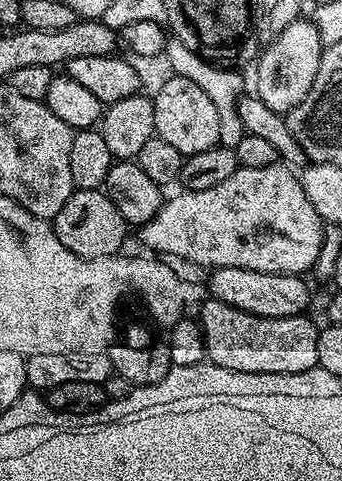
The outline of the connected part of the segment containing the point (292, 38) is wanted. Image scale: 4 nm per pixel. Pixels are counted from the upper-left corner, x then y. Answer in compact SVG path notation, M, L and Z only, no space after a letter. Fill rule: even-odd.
M300 17L291 23L284 32L266 44L266 49L258 56L259 68L255 71L254 94L258 95L269 109L280 113L292 111L309 93L317 77L319 62L325 50L325 44L315 28L314 22Z

